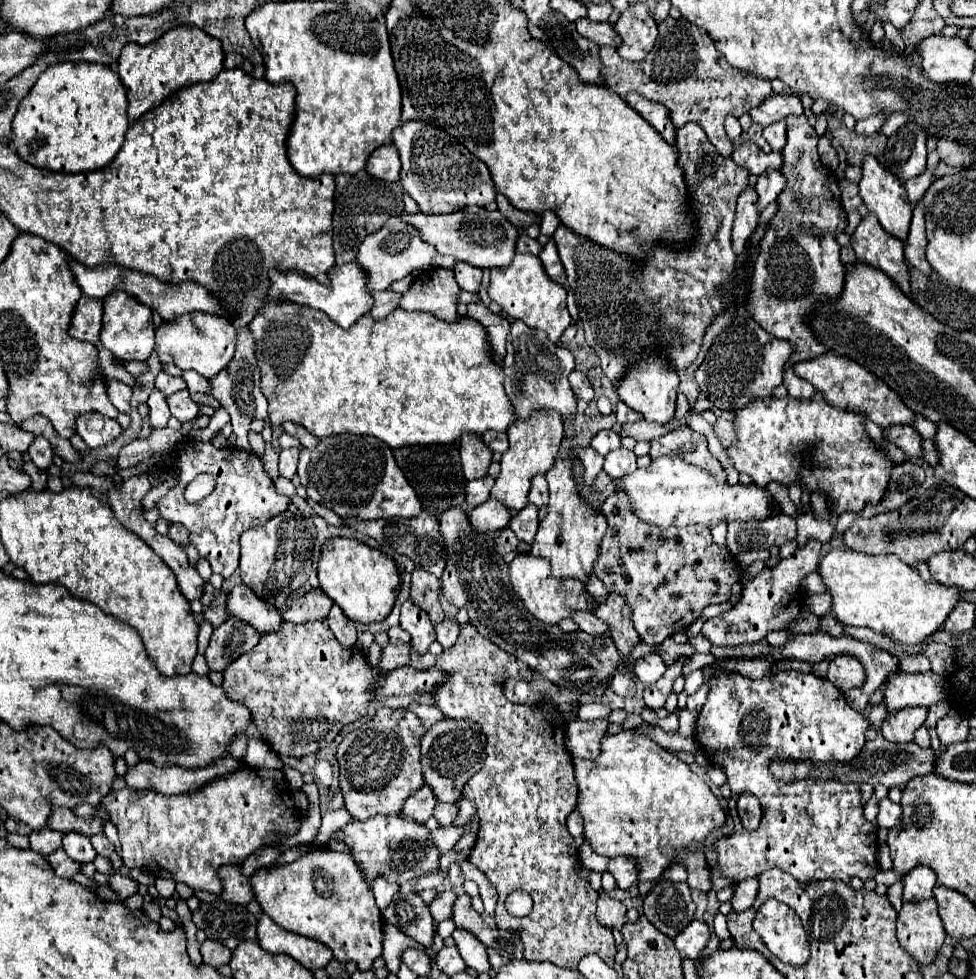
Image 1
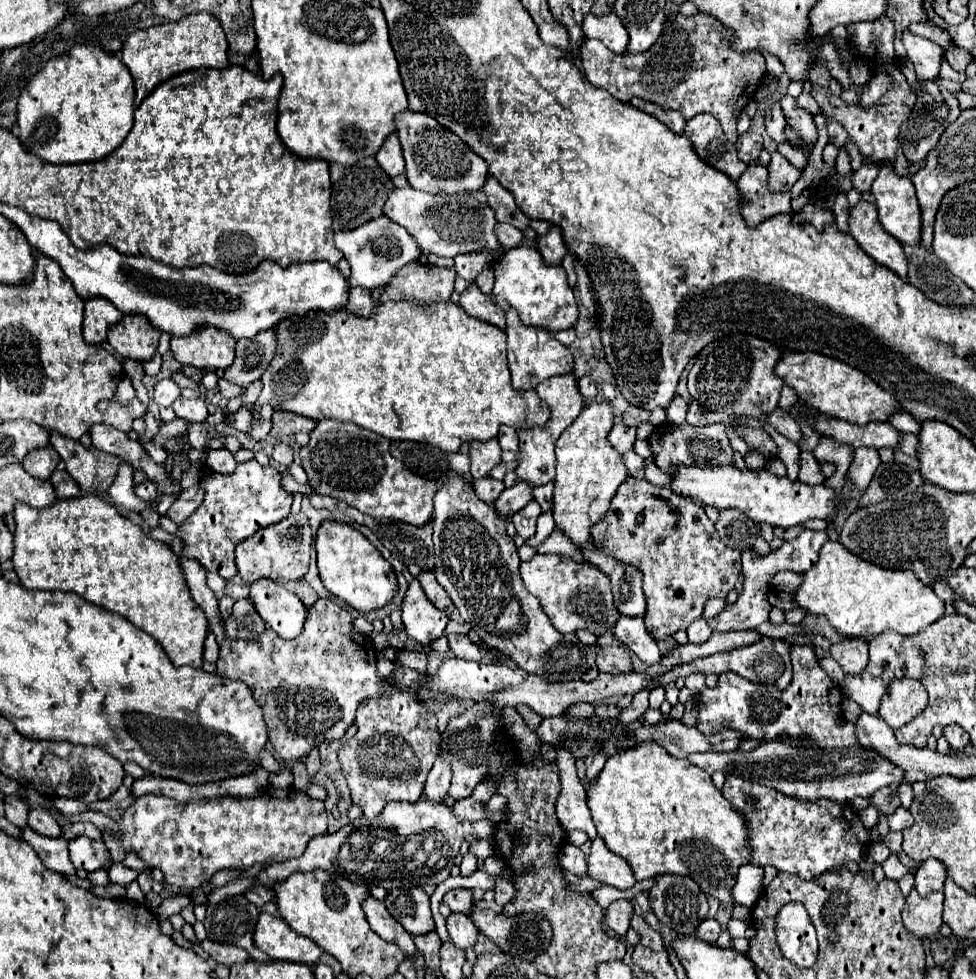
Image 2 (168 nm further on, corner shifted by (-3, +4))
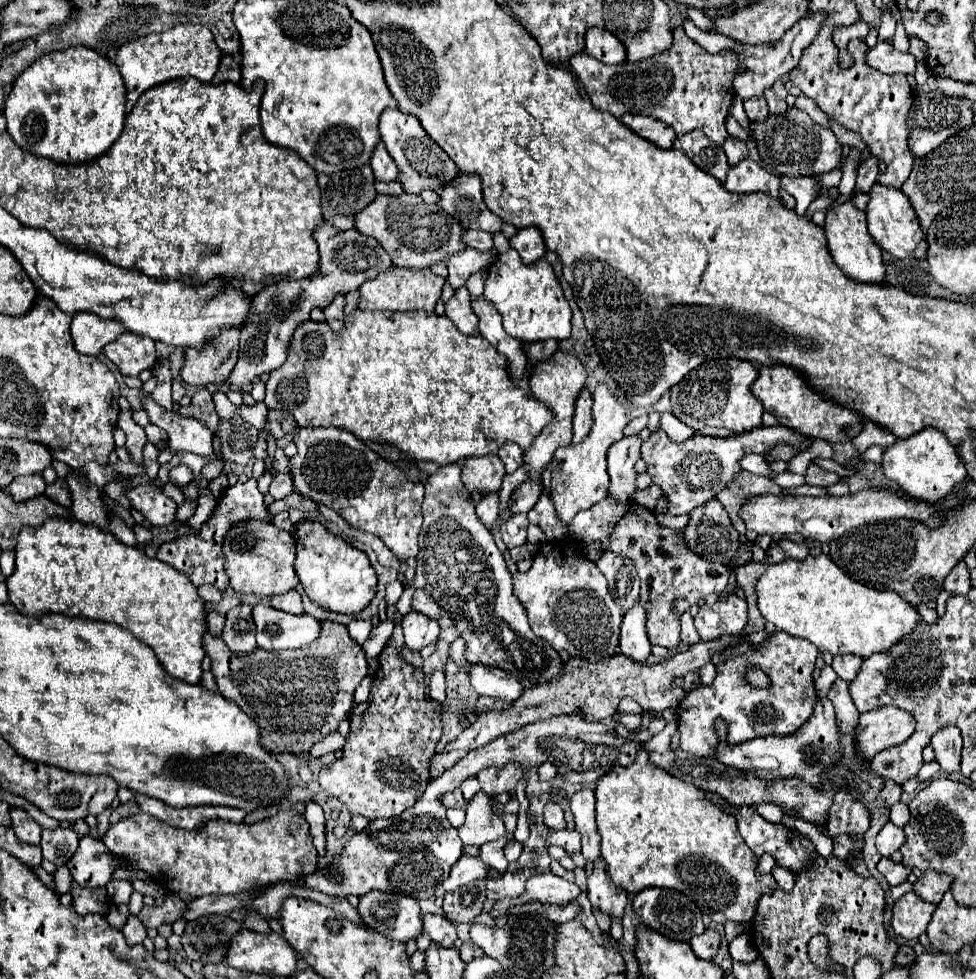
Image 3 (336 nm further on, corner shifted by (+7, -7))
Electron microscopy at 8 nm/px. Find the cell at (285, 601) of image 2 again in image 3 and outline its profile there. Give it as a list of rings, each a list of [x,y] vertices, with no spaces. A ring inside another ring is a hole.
[[[256,604],[252,608],[252,618],[258,630],[256,634],[258,648],[270,652],[302,648],[316,640],[320,632],[320,622],[314,616],[310,614],[294,616],[264,604]]]

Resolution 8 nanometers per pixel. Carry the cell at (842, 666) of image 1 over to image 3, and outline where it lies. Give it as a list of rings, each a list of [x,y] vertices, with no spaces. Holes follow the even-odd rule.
[[[837,655],[833,657],[832,668],[842,680],[852,682],[860,670],[860,664],[862,664],[862,658],[858,658],[856,655]]]

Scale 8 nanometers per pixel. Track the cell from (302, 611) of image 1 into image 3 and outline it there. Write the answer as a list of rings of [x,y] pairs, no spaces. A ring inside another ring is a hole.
[[[290,590],[290,592],[280,594],[280,596],[272,596],[270,604],[276,610],[284,610],[284,612],[290,612],[290,614],[304,614],[302,600],[300,600],[300,594],[296,590]]]

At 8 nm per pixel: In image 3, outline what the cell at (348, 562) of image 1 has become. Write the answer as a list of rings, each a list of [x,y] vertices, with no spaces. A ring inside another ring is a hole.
[[[316,520],[300,522],[294,530],[294,536],[296,536],[294,568],[298,572],[300,584],[304,586],[312,602],[336,614],[356,614],[362,612],[374,600],[376,572],[362,550],[350,546]]]

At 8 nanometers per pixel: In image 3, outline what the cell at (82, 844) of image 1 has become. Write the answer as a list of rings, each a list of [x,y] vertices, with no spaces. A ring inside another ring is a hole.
[[[84,836],[84,838],[80,838],[80,846],[78,846],[76,854],[68,860],[66,866],[72,874],[72,878],[80,886],[100,888],[100,886],[106,886],[112,870],[118,868],[120,862],[104,846],[104,842],[92,838],[92,836]]]

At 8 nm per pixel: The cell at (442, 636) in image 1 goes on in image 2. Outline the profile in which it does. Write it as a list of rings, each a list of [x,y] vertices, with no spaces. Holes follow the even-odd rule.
[[[446,635],[450,641],[450,649],[458,659],[468,659],[476,663],[498,663],[498,655],[490,649],[478,647],[474,641],[470,641],[468,635]]]

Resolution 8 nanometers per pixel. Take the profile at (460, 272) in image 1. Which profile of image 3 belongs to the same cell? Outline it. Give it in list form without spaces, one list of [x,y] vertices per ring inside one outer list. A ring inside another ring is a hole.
[[[466,248],[462,252],[456,252],[454,256],[448,256],[448,260],[446,260],[448,282],[452,284],[454,290],[458,290],[466,284],[470,274],[488,268],[492,264],[492,260],[494,260],[494,254],[478,252],[474,248]]]

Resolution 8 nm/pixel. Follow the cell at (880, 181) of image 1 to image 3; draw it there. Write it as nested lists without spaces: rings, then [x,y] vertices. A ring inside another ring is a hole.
[[[876,182],[868,196],[870,196],[870,202],[866,208],[868,232],[874,238],[874,242],[896,258],[924,258],[926,248],[928,248],[926,236],[918,224],[916,212],[912,208],[912,204],[908,202],[906,194],[902,190],[894,190],[894,188],[888,188],[888,186]]]

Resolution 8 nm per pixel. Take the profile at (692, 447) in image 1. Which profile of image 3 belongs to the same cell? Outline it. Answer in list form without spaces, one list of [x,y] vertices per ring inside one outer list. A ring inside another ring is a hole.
[[[776,424],[776,426],[758,426],[742,434],[730,434],[726,438],[712,436],[690,436],[684,442],[674,442],[666,436],[664,430],[656,430],[642,444],[642,460],[646,462],[646,472],[654,484],[658,484],[668,496],[668,514],[688,514],[698,504],[712,500],[714,492],[724,488],[734,474],[740,470],[738,460],[744,454],[756,452],[764,454],[776,444],[792,444],[798,448],[810,448],[812,438],[796,432],[794,428]]]

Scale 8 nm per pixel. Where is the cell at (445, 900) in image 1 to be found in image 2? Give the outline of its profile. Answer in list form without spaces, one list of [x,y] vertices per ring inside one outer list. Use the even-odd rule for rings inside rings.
[[[452,889],[444,895],[444,903],[450,907],[450,911],[460,911],[460,913],[468,913],[474,905],[472,899],[472,891],[470,889]]]

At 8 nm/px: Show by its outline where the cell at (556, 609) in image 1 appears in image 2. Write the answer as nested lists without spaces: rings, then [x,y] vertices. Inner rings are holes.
[[[534,555],[530,561],[520,565],[520,573],[526,589],[540,599],[544,613],[560,633],[586,629],[600,637],[610,633],[620,619],[608,577],[588,561],[578,563],[568,555]]]

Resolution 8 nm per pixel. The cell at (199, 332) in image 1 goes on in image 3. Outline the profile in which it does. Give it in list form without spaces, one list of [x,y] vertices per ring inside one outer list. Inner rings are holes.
[[[224,332],[218,336],[210,348],[194,352],[194,348],[184,350],[184,366],[180,376],[186,384],[206,386],[210,382],[224,382],[230,376],[238,358],[238,336],[240,332]],[[230,360],[230,364],[226,364]]]

